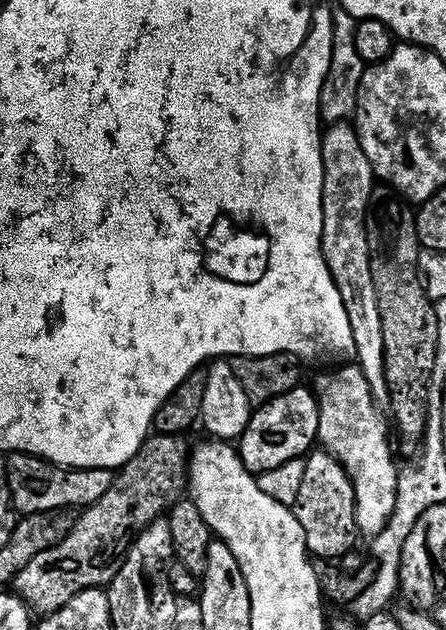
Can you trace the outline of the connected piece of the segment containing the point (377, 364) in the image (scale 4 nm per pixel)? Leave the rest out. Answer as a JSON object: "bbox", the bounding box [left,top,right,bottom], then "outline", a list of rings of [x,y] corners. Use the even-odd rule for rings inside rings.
{"bbox":[323,121,389,405],"outline":[[[341,121],[330,126],[327,135],[333,138],[333,143],[326,142],[325,152],[325,184],[323,185],[323,253],[327,265],[331,269],[331,277],[339,289],[339,297],[343,297],[343,305],[347,309],[347,317],[351,321],[351,333],[355,333],[356,362],[363,371],[363,376],[370,385],[374,401],[378,405],[389,402],[389,386],[385,380],[385,346],[383,345],[383,321],[379,317],[377,308],[377,290],[371,269],[371,253],[367,241],[365,220],[371,206],[369,194],[373,191],[375,176],[367,157],[363,153],[363,145],[359,141],[356,130],[348,122]]]}

